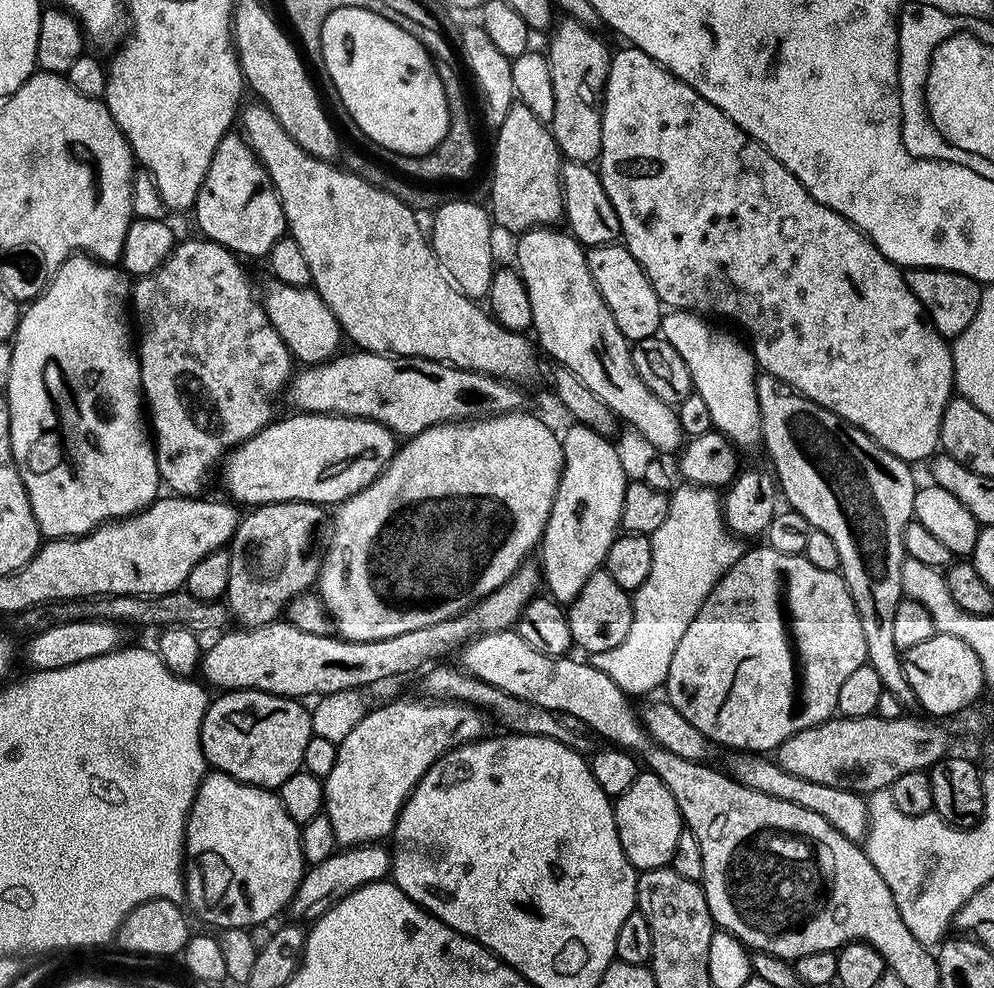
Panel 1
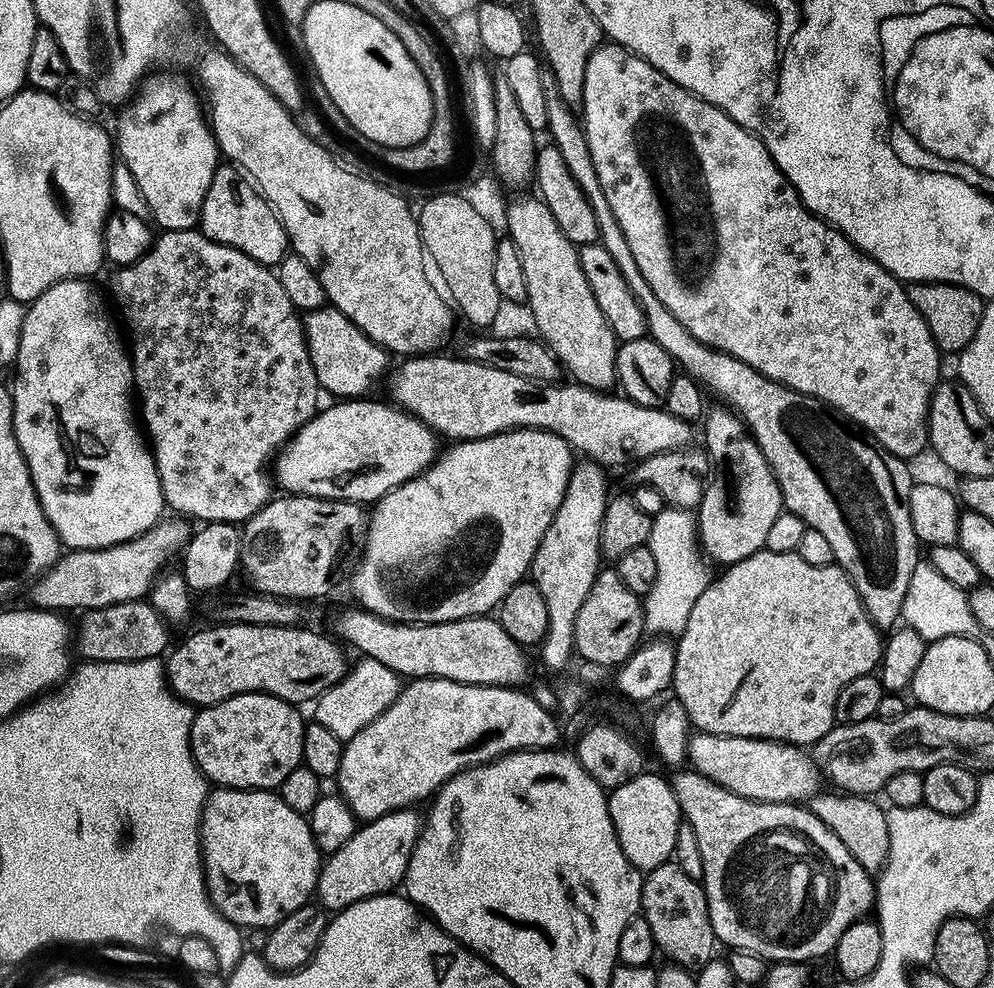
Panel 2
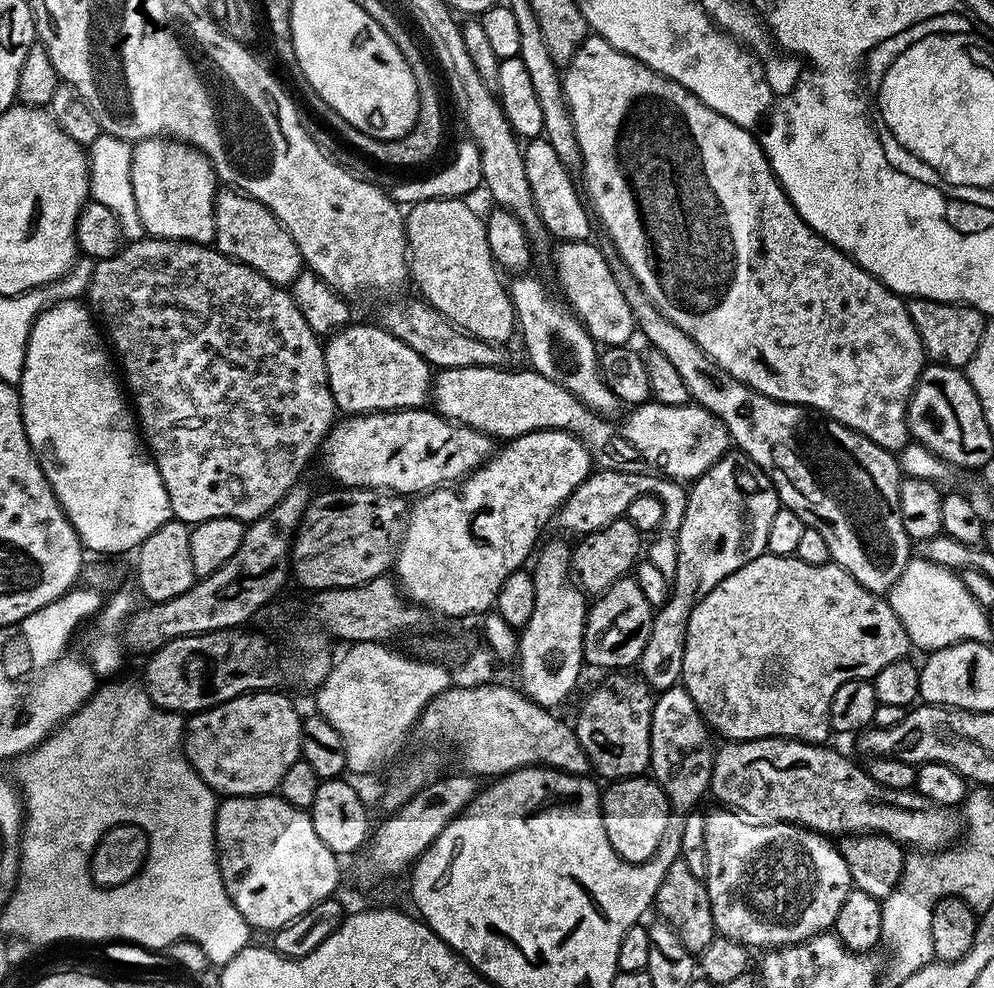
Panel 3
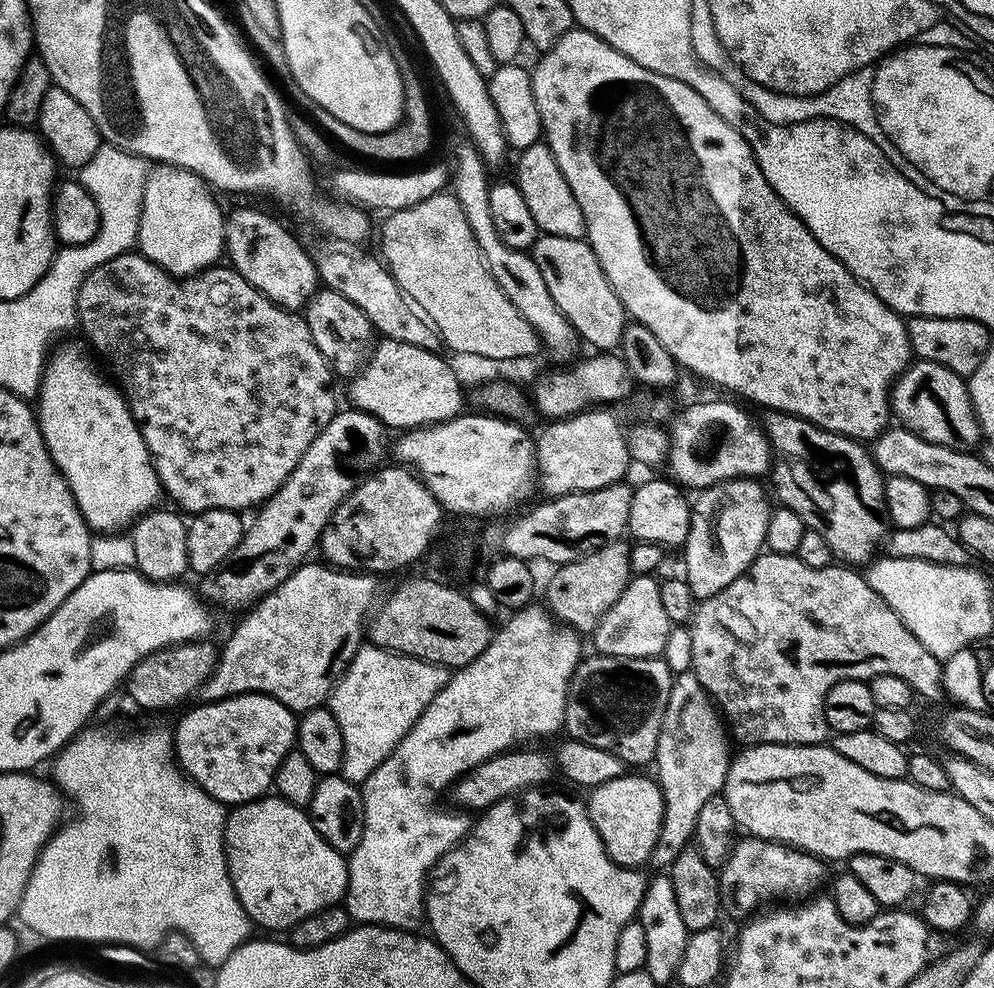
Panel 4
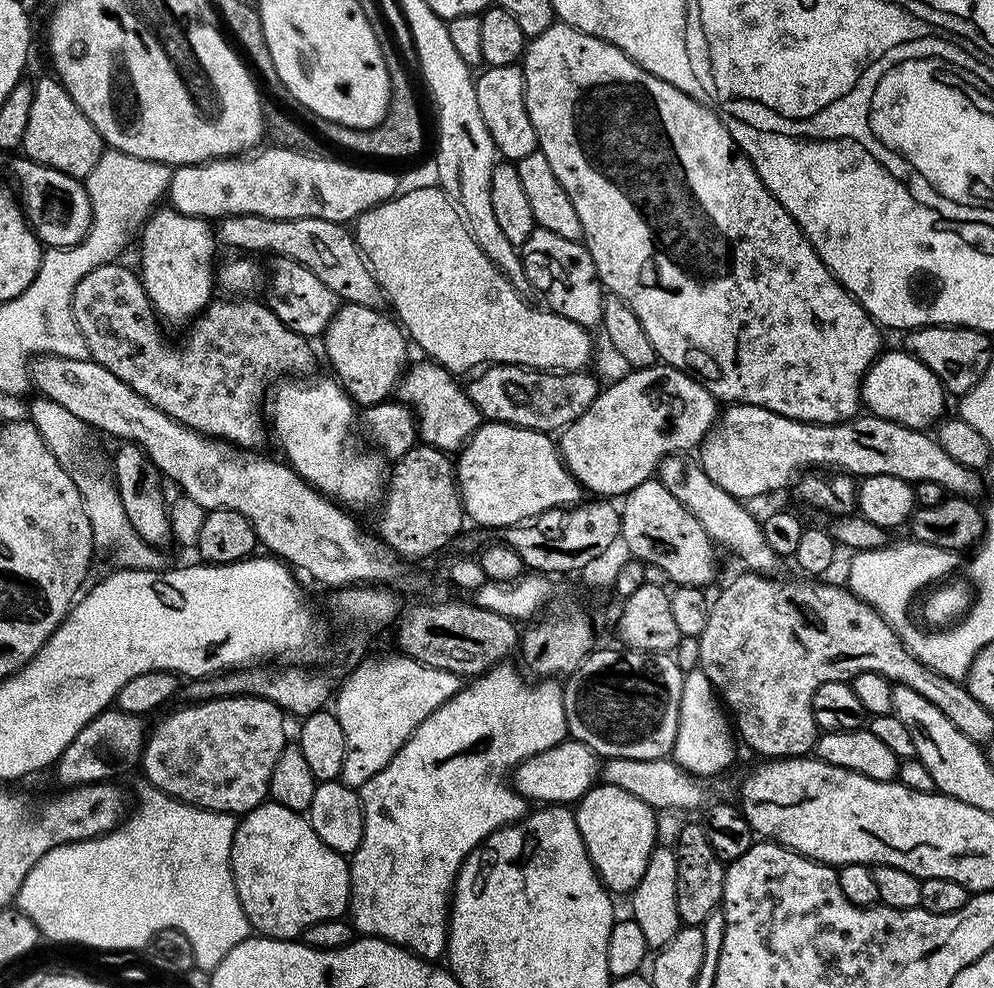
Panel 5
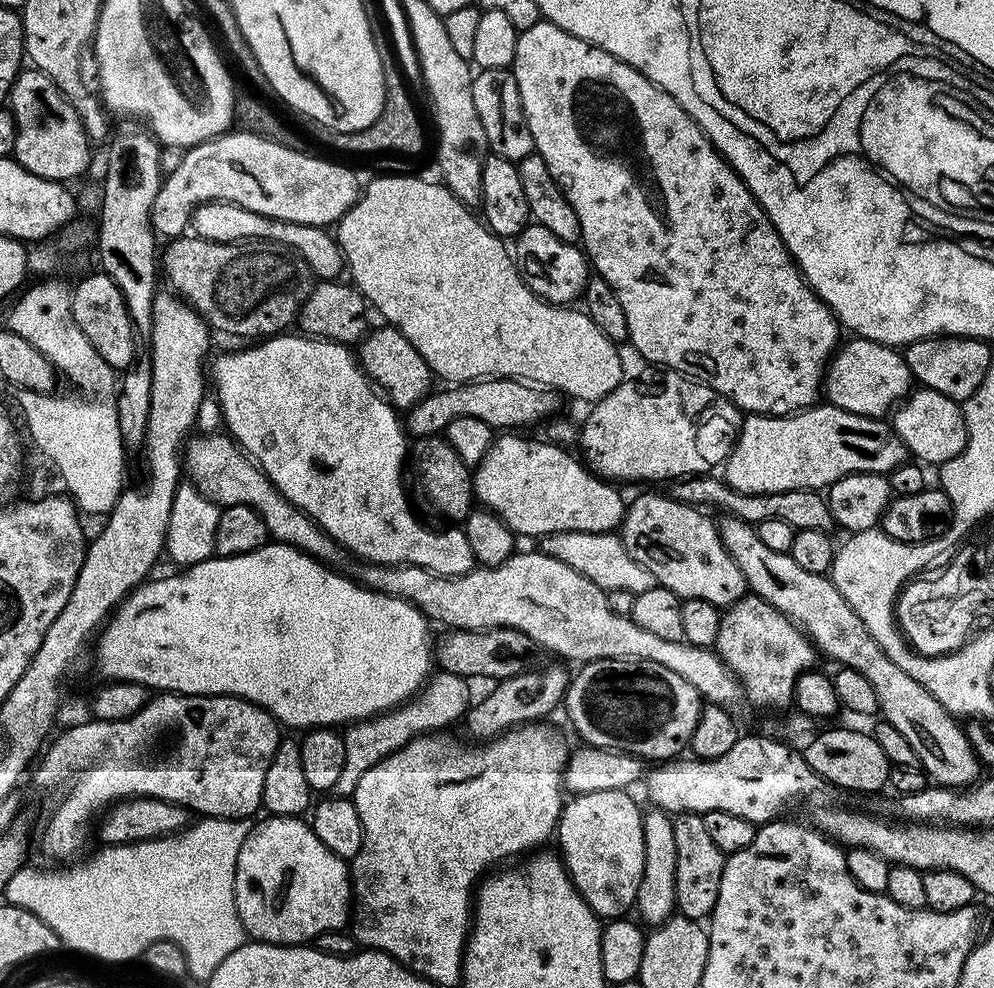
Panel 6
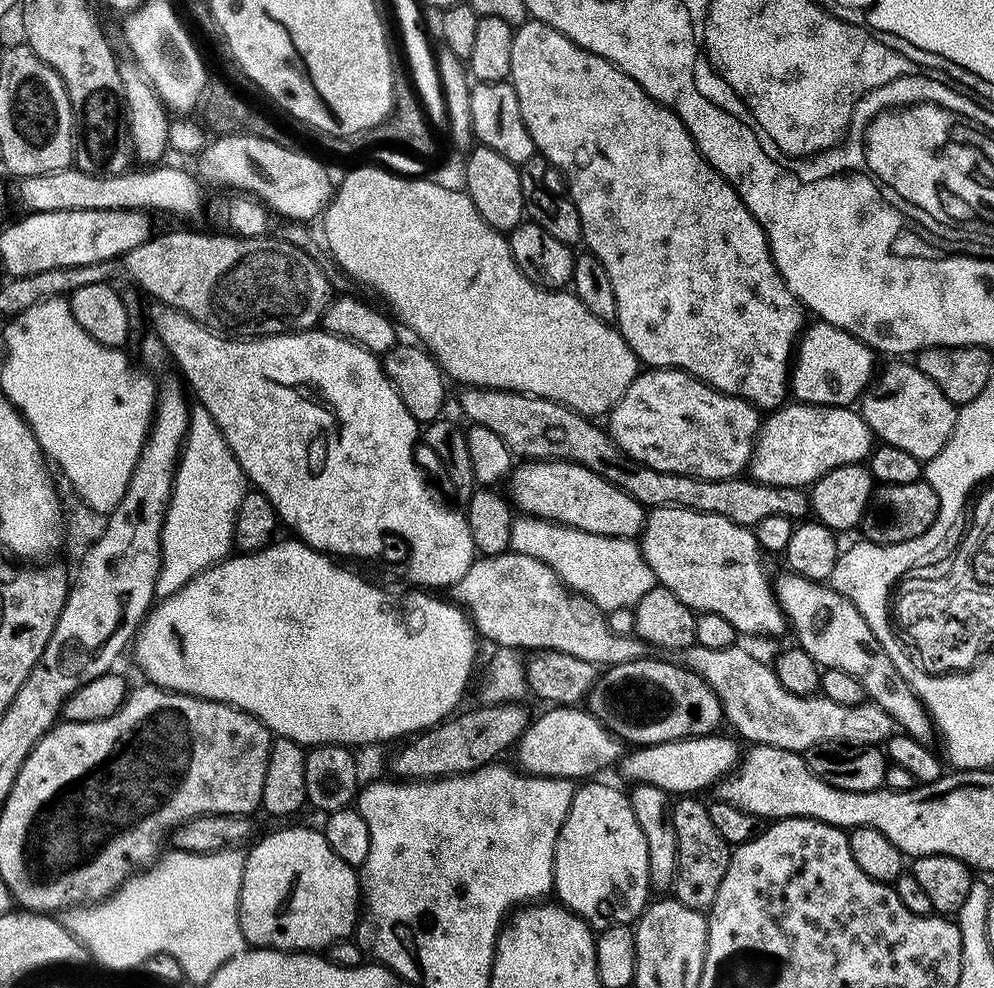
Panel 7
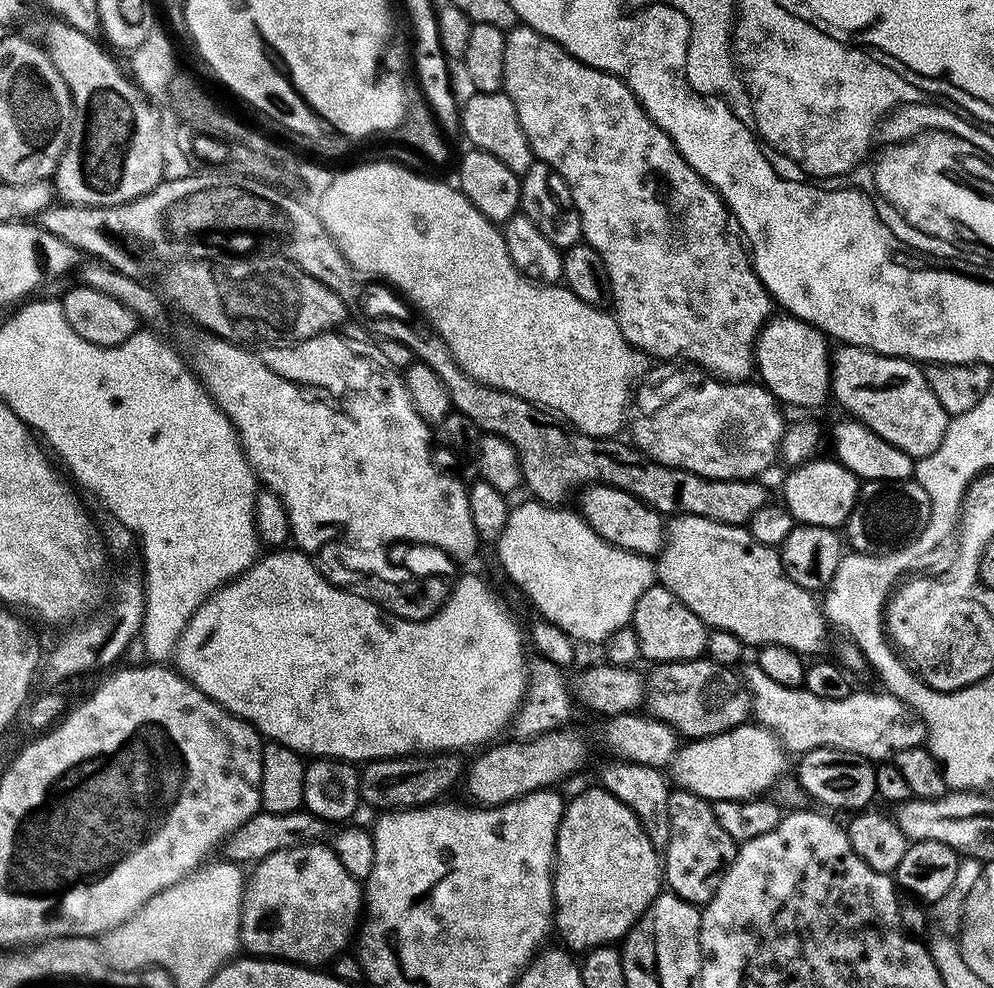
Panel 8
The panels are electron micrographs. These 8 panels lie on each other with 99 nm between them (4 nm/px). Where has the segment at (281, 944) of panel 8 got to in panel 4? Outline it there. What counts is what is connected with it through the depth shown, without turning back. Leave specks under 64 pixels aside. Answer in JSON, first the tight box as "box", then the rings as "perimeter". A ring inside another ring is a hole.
{"box":[224,794,348,930],"perimeter":[[[265,794],[259,800],[251,800],[245,804],[237,804],[227,813],[224,822],[224,856],[228,860],[228,873],[232,879],[232,885],[236,891],[237,898],[240,899],[241,906],[244,907],[244,913],[248,915],[249,921],[260,928],[284,928],[291,930],[302,918],[314,914],[323,908],[331,908],[339,905],[345,899],[348,890],[348,862],[341,853],[336,852],[327,844],[314,830],[312,820],[308,817],[305,809],[294,806],[290,802],[281,800],[279,795]]]}

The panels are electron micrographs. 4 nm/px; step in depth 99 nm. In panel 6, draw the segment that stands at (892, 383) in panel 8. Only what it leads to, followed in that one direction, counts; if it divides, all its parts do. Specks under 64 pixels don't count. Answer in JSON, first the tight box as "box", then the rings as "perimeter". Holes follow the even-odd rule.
{"box":[890,386,968,466],"perimeter":[[[923,386],[917,387],[900,401],[891,413],[890,426],[909,453],[924,466],[939,466],[950,462],[950,458],[962,454],[968,441],[964,413],[958,407],[957,401]]]}

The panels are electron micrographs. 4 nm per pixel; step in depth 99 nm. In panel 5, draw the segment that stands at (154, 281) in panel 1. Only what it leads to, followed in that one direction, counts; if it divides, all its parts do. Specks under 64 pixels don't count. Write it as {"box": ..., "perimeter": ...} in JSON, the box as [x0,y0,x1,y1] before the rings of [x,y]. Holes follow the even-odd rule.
{"box":[72,262,312,450],"perimeter":[[[120,262],[106,263],[98,266],[94,270],[90,270],[81,282],[74,287],[72,300],[74,320],[81,330],[83,338],[85,338],[88,347],[88,355],[93,360],[97,360],[102,366],[106,366],[106,370],[110,370],[110,374],[114,374],[114,378],[118,378],[122,382],[126,382],[126,386],[130,386],[130,390],[134,390],[142,398],[146,398],[146,402],[150,402],[158,410],[162,410],[172,420],[184,424],[188,428],[193,428],[196,432],[201,432],[203,436],[211,436],[217,440],[223,440],[240,450],[256,450],[260,443],[264,440],[264,420],[260,417],[260,403],[264,400],[264,387],[268,384],[268,376],[292,376],[288,378],[300,378],[303,372],[308,372],[312,368],[312,348],[309,337],[300,336],[294,330],[290,330],[281,322],[268,307],[267,303],[260,302],[258,304],[252,298],[226,298],[230,300],[213,299],[208,307],[204,309],[202,315],[187,329],[188,337],[184,340],[181,348],[175,348],[166,337],[160,336],[161,321],[158,319],[156,311],[152,309],[150,298],[146,294],[144,284],[135,271],[132,272],[128,268],[123,268]]]}

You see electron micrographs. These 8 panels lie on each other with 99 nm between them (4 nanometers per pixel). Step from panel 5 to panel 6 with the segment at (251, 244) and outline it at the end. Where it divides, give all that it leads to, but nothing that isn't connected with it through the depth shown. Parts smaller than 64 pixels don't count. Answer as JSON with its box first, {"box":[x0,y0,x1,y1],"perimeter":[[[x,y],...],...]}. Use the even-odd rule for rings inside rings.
{"box":[190,200,345,282],"perimeter":[[[211,200],[208,204],[197,204],[192,209],[190,228],[197,237],[209,240],[210,243],[238,244],[249,241],[272,241],[281,244],[289,252],[304,261],[313,277],[324,282],[337,279],[339,272],[345,271],[344,254],[336,243],[336,237],[327,227],[319,228],[298,222],[271,220],[269,216],[246,210],[237,204],[225,200]]]}

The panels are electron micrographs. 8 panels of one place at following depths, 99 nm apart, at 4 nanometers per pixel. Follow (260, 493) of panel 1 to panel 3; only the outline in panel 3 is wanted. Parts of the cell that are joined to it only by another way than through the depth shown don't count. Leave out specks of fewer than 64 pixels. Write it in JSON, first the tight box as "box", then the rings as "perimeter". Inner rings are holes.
{"box":[322,408,493,494],"perimeter":[[[402,408],[341,419],[328,433],[322,456],[324,452],[324,468],[329,478],[337,480],[341,489],[374,488],[393,494],[423,494],[471,476],[493,455],[492,444],[483,432],[447,420],[435,410]]]}

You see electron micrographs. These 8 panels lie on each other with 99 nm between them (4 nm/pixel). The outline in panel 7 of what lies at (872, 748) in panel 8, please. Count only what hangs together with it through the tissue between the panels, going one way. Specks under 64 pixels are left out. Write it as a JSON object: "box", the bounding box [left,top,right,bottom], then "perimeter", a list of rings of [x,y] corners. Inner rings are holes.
{"box":[682,643,895,754],"perimeter":[[[695,643],[691,648],[685,648],[682,653],[682,664],[694,674],[706,681],[718,694],[720,705],[724,711],[724,720],[733,728],[741,741],[749,740],[749,745],[765,744],[778,746],[782,750],[790,750],[801,754],[810,748],[817,748],[822,743],[843,743],[851,747],[871,747],[885,743],[894,734],[895,724],[892,719],[876,705],[865,702],[858,706],[841,706],[819,694],[814,696],[795,696],[778,682],[775,671],[768,668],[752,652],[747,652],[741,646],[733,646],[726,650],[706,650],[706,646]]]}

